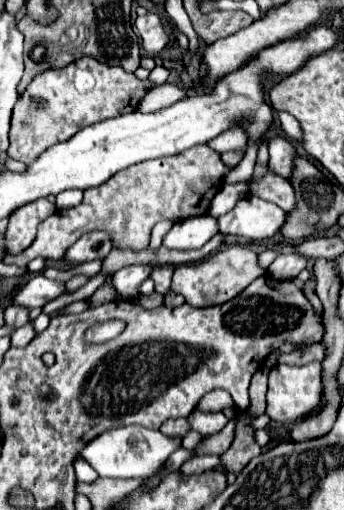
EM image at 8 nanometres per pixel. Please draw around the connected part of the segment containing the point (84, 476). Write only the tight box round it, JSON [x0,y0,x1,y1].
[74,456,98,482]

